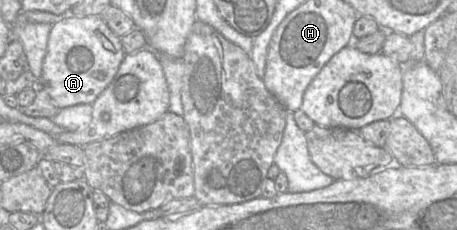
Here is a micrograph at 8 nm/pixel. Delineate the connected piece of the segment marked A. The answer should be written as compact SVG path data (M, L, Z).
M100 16L59 17L51 27L42 73L36 87L46 90L59 110L78 104L92 104L117 74L125 54L121 38L112 32Z

